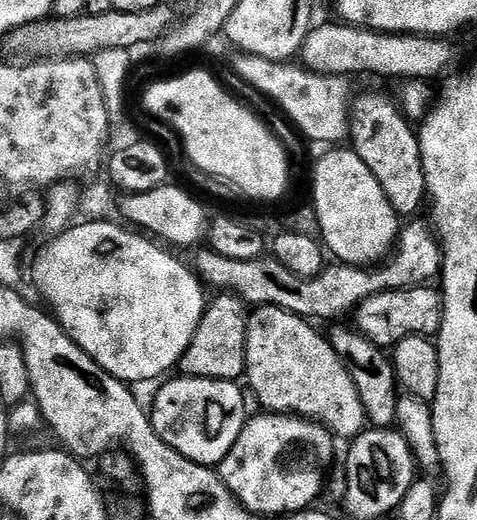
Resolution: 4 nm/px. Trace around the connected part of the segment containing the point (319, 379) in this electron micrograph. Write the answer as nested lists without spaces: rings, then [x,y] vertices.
[[[265,304],[257,307],[249,315],[248,329],[246,330],[246,381],[252,387],[254,395],[260,399],[261,409],[272,414],[287,414],[299,416],[313,421],[321,428],[341,436],[345,442],[351,441],[360,435],[366,428],[366,417],[358,390],[354,381],[344,367],[338,354],[332,349],[328,338],[319,336],[307,319],[296,316],[294,313],[276,307],[275,304]]]

